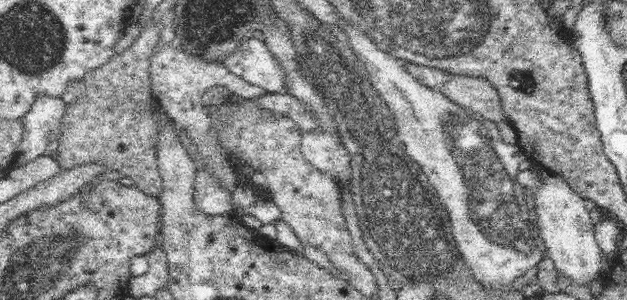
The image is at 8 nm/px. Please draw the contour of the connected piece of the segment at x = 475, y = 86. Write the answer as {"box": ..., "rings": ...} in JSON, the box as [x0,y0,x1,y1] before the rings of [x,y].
{"box":[442,74,506,122],"rings":[[[449,74],[442,90],[449,99],[469,113],[482,115],[484,119],[493,122],[506,119],[499,93],[485,77]]]}

